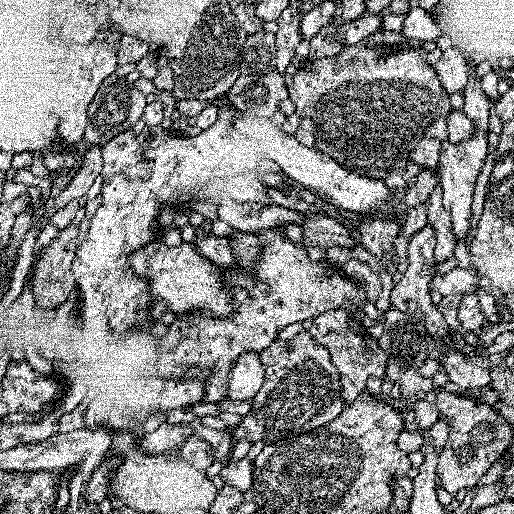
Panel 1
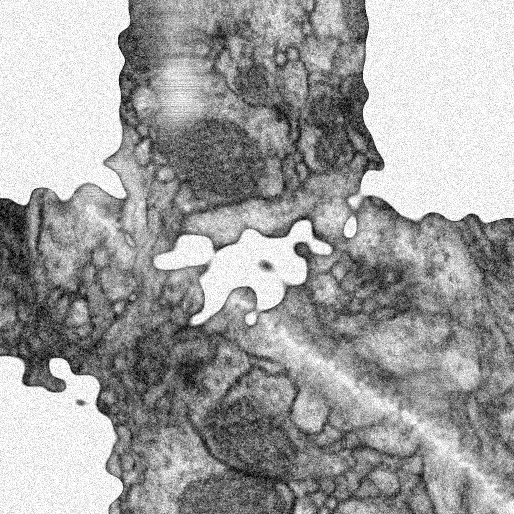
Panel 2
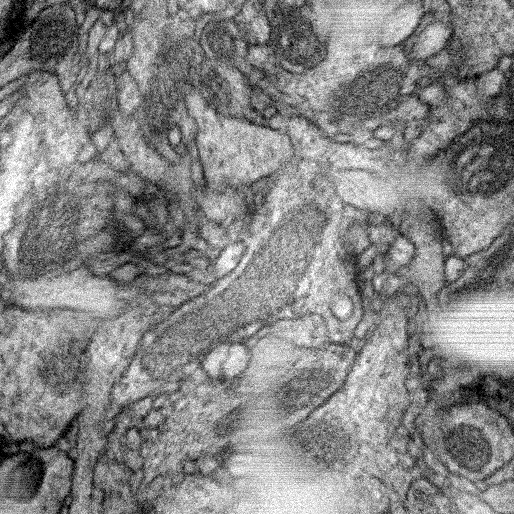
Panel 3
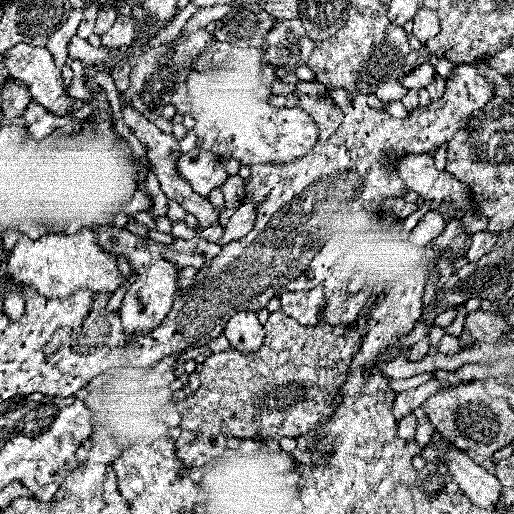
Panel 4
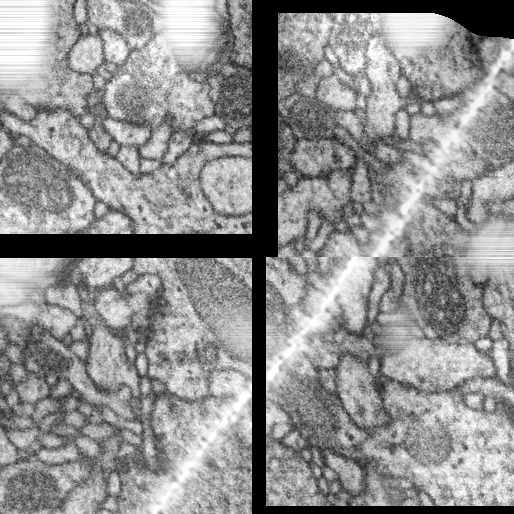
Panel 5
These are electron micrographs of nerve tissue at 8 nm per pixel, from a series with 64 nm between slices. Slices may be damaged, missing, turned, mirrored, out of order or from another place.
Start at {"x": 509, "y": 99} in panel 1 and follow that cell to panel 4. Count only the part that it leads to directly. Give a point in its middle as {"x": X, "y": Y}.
{"x": 506, "y": 65}

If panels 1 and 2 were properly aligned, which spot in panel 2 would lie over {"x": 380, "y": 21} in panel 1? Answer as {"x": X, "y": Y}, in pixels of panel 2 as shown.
{"x": 213, "y": 68}

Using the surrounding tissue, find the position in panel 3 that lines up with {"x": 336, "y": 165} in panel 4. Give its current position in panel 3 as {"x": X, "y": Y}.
{"x": 303, "y": 195}

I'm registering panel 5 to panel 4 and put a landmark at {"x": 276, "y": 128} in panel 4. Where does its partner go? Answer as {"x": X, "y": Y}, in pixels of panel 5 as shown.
{"x": 245, "y": 177}

